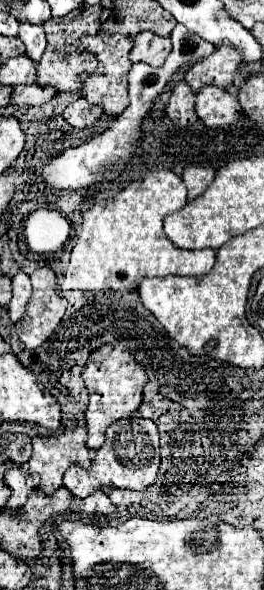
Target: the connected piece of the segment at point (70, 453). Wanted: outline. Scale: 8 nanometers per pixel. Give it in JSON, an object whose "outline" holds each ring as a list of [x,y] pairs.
{"outline":[[[73,428],[57,438],[33,438],[33,454],[27,462],[29,474],[39,476],[37,490],[53,494],[63,486],[63,474],[69,466],[89,466],[91,454],[85,448],[85,428]]]}

